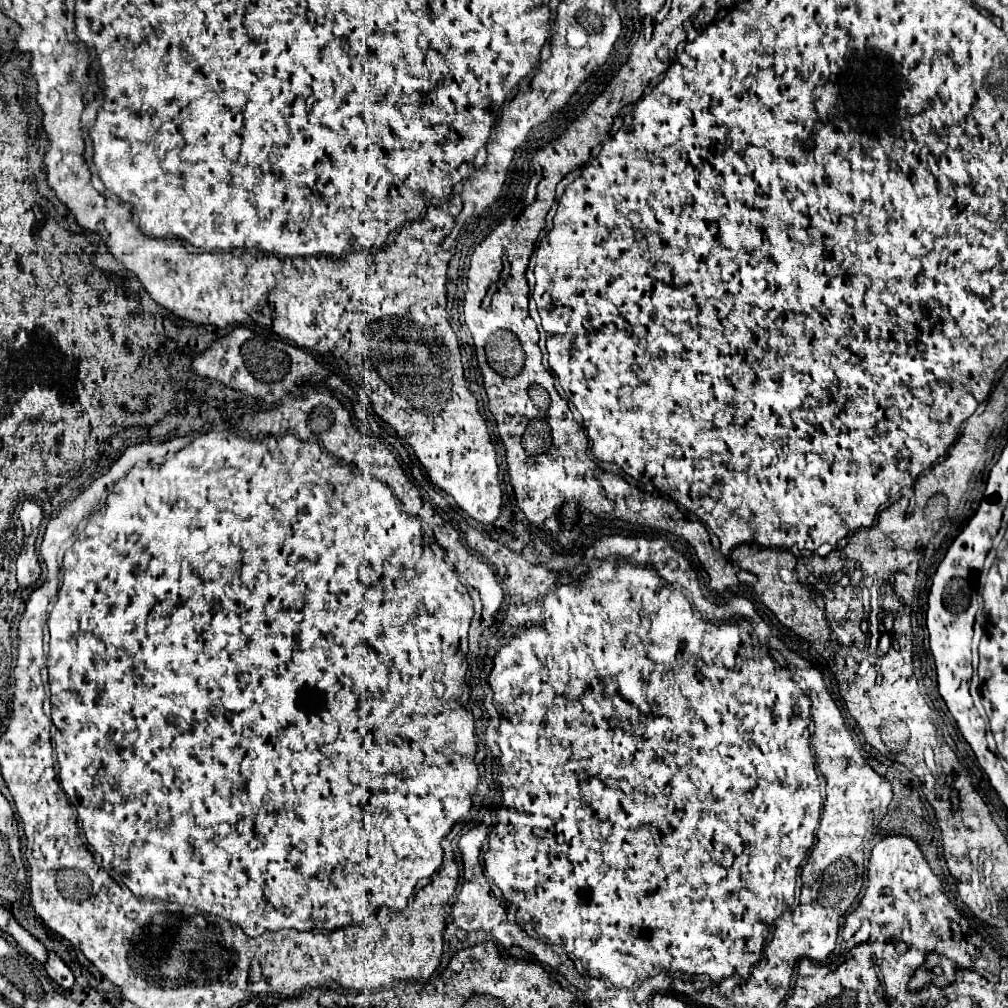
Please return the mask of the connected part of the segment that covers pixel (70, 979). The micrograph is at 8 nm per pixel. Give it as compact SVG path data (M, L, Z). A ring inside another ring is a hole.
M50 952L48 954L48 960L46 960L46 972L48 972L48 976L60 986L60 988L72 988L74 986L74 974L72 974L72 970L54 954L54 952Z

